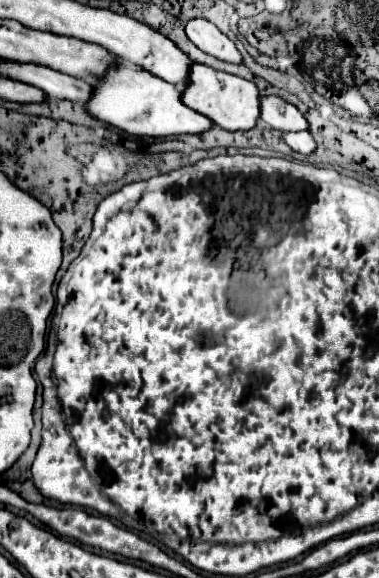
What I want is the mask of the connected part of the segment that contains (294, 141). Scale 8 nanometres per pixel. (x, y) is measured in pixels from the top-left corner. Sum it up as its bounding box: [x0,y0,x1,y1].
[282,131,316,155]

